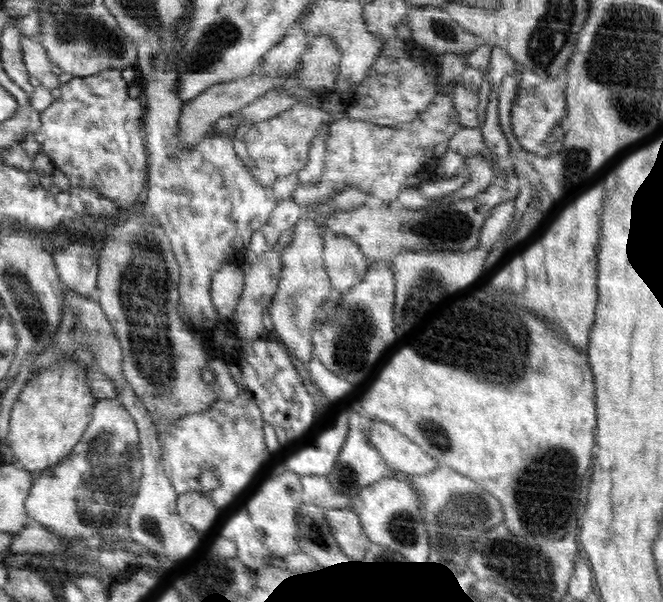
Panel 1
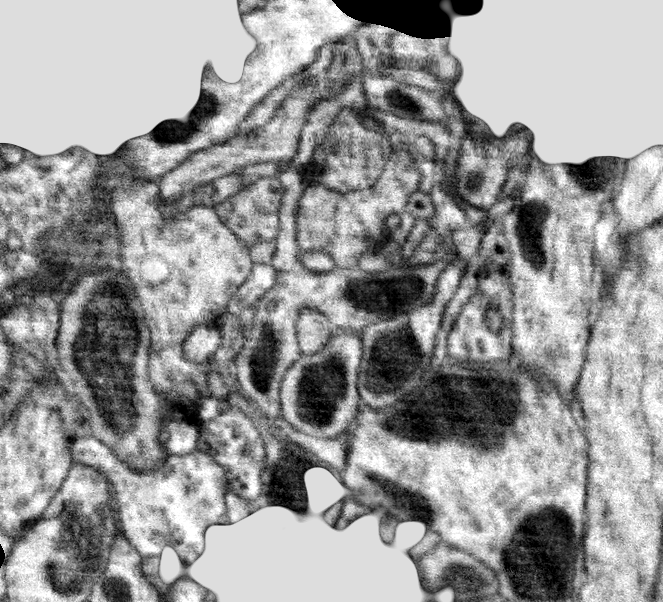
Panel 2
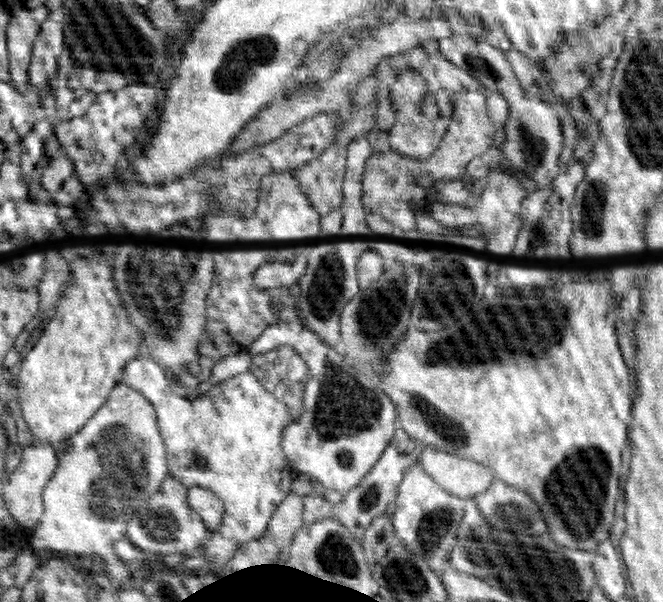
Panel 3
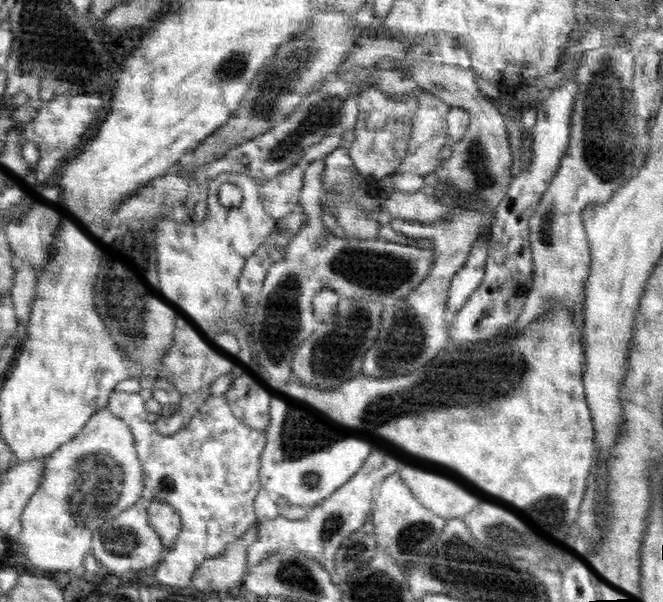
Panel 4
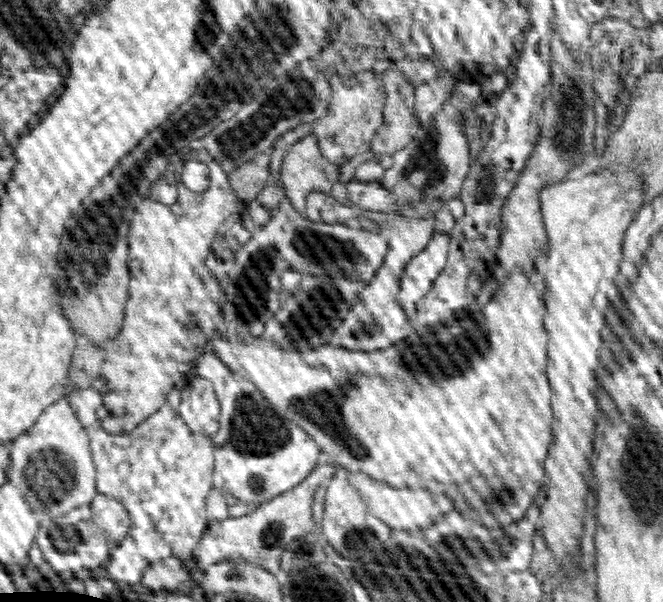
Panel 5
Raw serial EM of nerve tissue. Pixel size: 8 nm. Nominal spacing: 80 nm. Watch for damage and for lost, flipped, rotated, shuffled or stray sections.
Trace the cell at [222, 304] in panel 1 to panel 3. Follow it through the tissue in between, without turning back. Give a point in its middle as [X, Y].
[275, 275]

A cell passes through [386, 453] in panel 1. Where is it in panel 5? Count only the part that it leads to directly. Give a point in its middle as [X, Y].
[405, 508]

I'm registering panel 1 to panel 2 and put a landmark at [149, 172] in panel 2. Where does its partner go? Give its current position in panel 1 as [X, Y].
[176, 104]

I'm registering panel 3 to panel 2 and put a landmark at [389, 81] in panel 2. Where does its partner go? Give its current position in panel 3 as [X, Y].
[458, 38]

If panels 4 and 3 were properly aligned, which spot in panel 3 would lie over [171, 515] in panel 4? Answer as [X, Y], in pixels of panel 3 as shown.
[209, 497]

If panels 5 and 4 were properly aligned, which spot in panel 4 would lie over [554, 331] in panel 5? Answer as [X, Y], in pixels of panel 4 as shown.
[592, 344]

